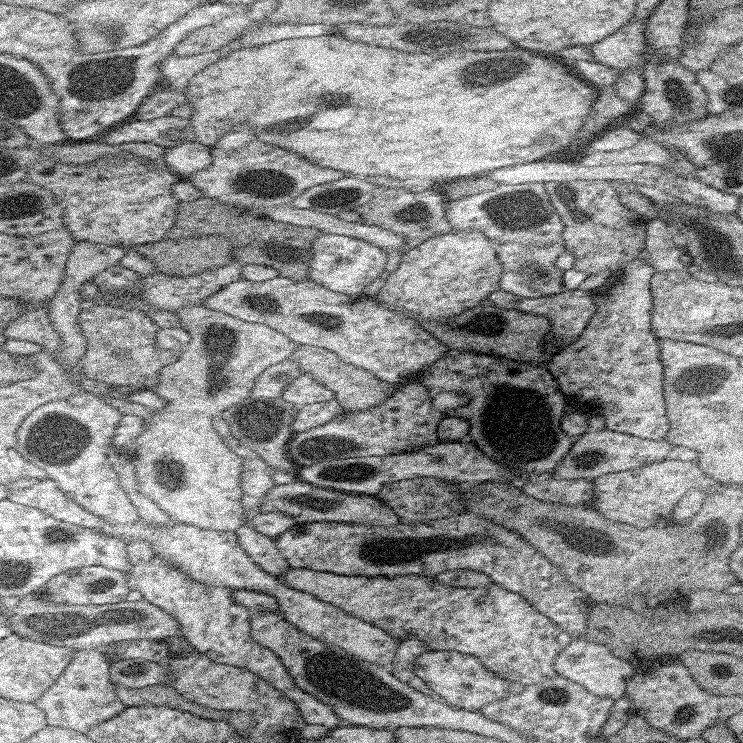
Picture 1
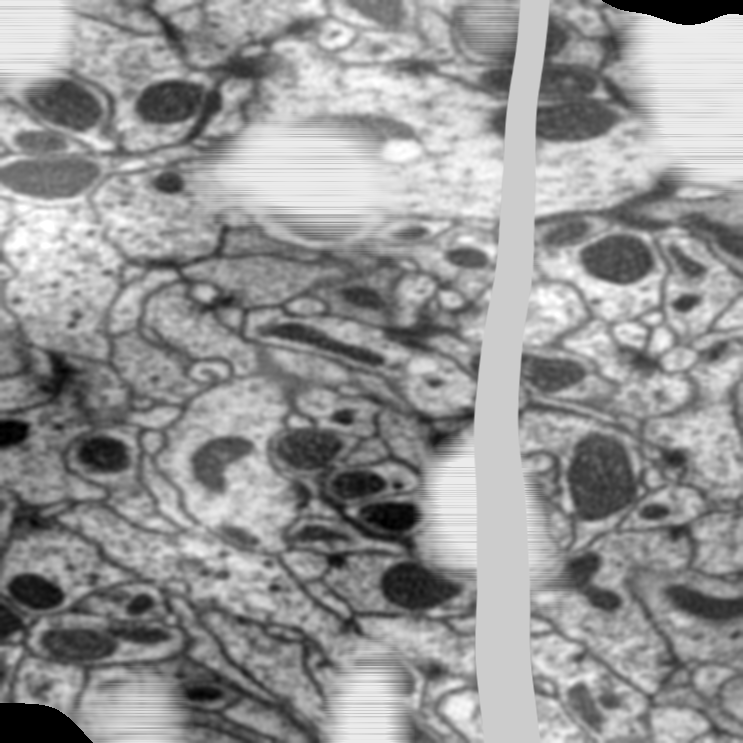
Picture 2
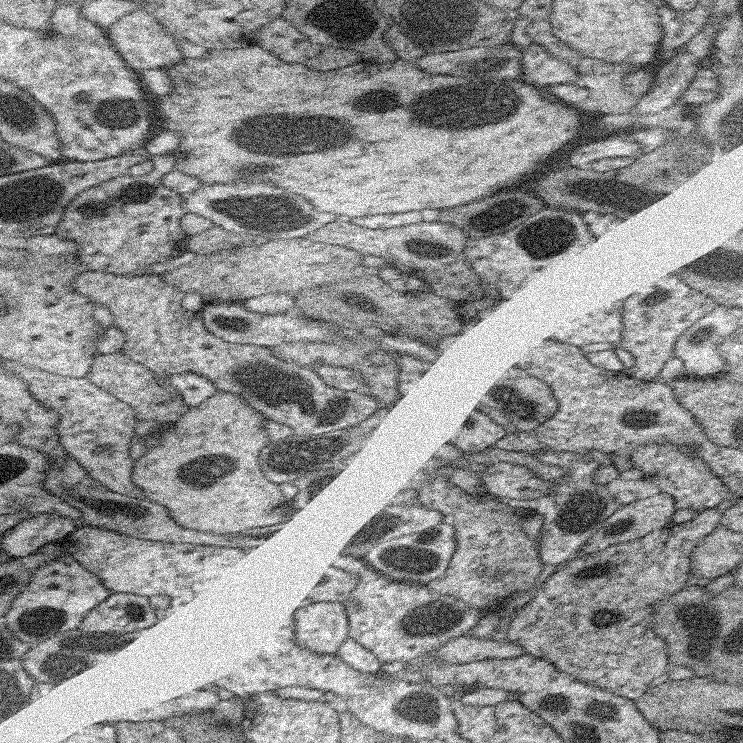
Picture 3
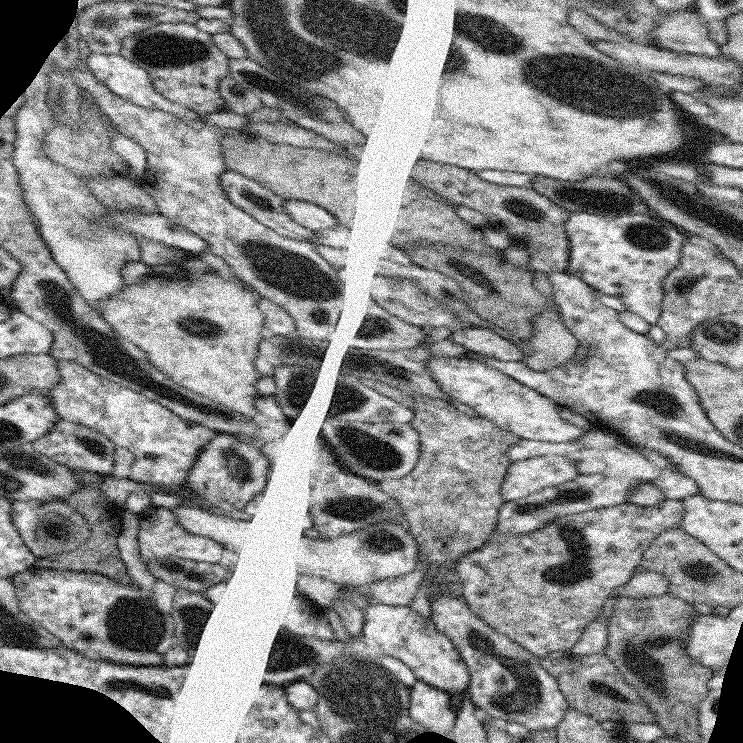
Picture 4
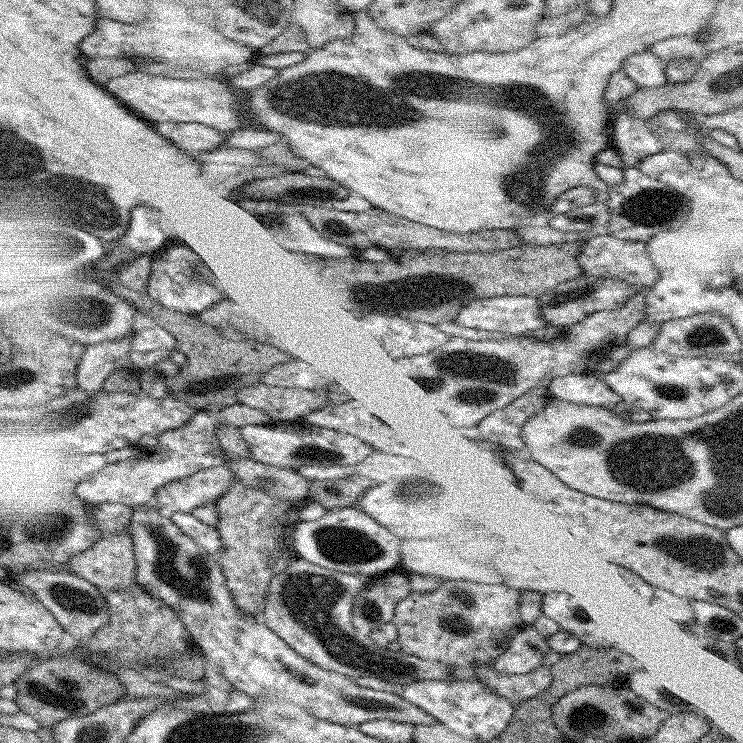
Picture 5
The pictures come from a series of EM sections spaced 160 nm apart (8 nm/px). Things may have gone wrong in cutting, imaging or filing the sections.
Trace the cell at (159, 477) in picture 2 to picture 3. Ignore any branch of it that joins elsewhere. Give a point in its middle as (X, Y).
(99, 430)

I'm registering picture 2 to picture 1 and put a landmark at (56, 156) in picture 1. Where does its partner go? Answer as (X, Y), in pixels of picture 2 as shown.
(117, 175)

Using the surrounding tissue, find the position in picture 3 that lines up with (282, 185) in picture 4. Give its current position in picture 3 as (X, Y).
(234, 291)

